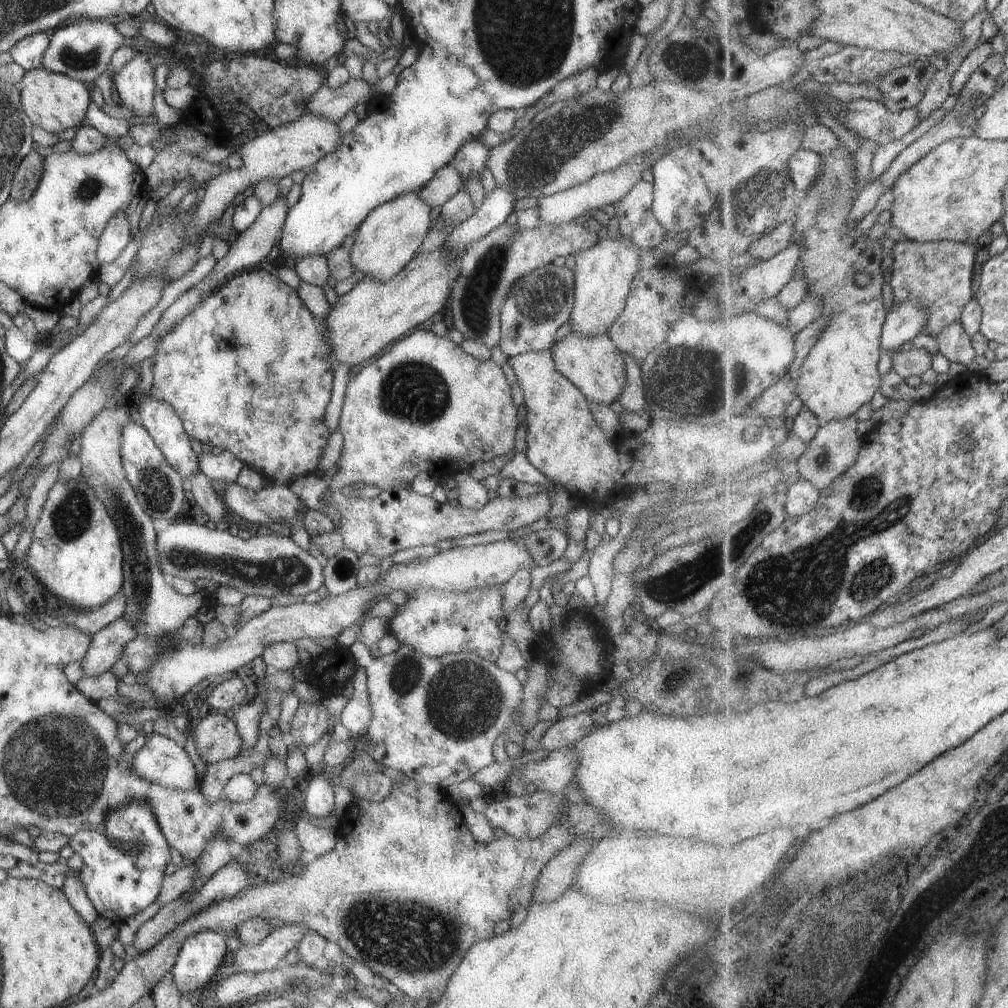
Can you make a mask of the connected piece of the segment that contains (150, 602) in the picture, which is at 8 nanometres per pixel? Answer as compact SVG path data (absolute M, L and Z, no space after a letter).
M112 405L101 408L93 415L80 434L81 473L86 483L108 511L116 524L122 554L122 585L119 594L126 598L124 614L135 629L136 635L151 635L153 638L167 637L178 631L188 616L191 616L203 604L203 591L195 591L191 596L180 595L158 567L156 555L156 532L151 523L152 518L146 515L138 503L134 490L127 482L125 471L120 461L120 436L122 427L131 423L129 409L125 405Z

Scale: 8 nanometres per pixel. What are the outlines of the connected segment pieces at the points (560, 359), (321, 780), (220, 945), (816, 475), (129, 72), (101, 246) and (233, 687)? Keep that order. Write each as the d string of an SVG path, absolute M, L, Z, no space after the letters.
M572 331L549 350L557 372L560 372L588 400L611 405L617 402L626 385L624 360L607 333L594 337L579 337Z
M324 774L312 775L304 795L300 798L300 806L311 816L326 816L333 808L333 786Z
M202 930L189 935L168 970L180 995L212 984L216 971L226 971L225 936L222 932Z
M857 418L834 420L825 423L815 438L808 444L807 452L796 462L801 478L812 482L821 491L831 486L838 476L845 474L859 456L863 441L858 435Z
M138 52L120 72L111 74L113 96L117 103L141 117L154 116L152 98L155 84L153 70L149 66L150 56L147 52Z
M125 210L117 211L105 224L96 248L98 266L117 258L130 239L130 222Z
M236 675L219 682L203 702L203 707L209 711L227 713L239 707L243 698L245 698L245 684Z

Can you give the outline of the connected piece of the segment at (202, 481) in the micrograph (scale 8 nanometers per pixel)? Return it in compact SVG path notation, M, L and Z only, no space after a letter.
M196 471L191 475L187 476L186 486L191 491L196 504L207 514L210 521L221 520L226 508L219 495L211 488L209 480L201 471Z

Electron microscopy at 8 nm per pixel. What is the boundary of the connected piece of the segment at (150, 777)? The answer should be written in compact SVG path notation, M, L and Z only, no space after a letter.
M157 733L146 738L143 747L133 754L132 771L142 779L162 787L200 792L200 778L197 777L197 772L187 753L179 744Z

